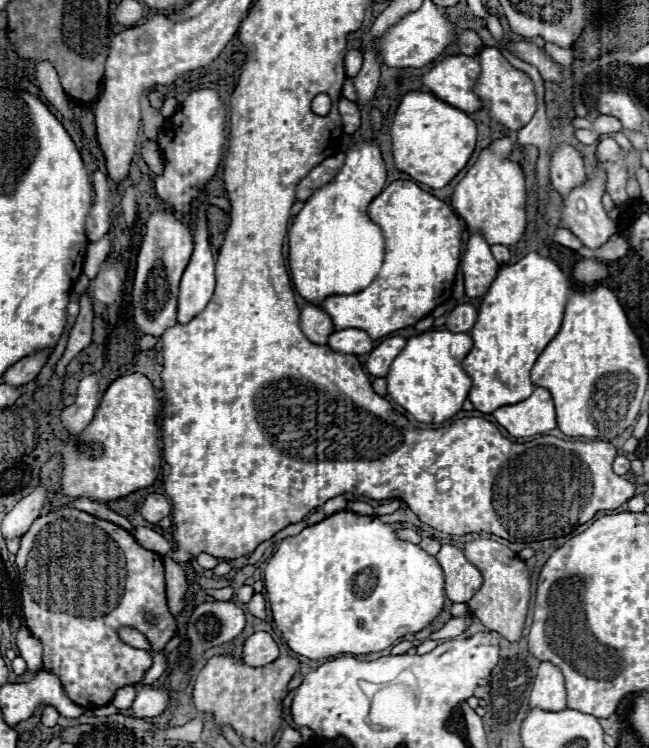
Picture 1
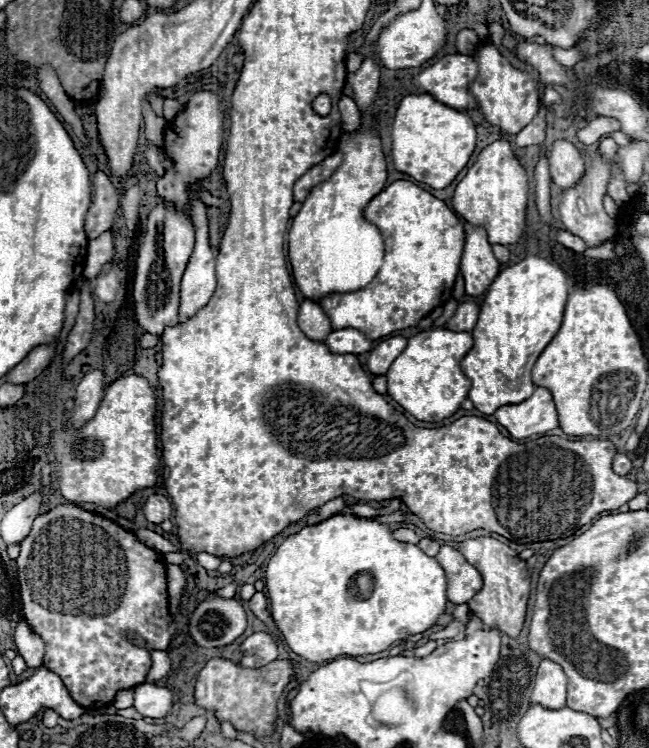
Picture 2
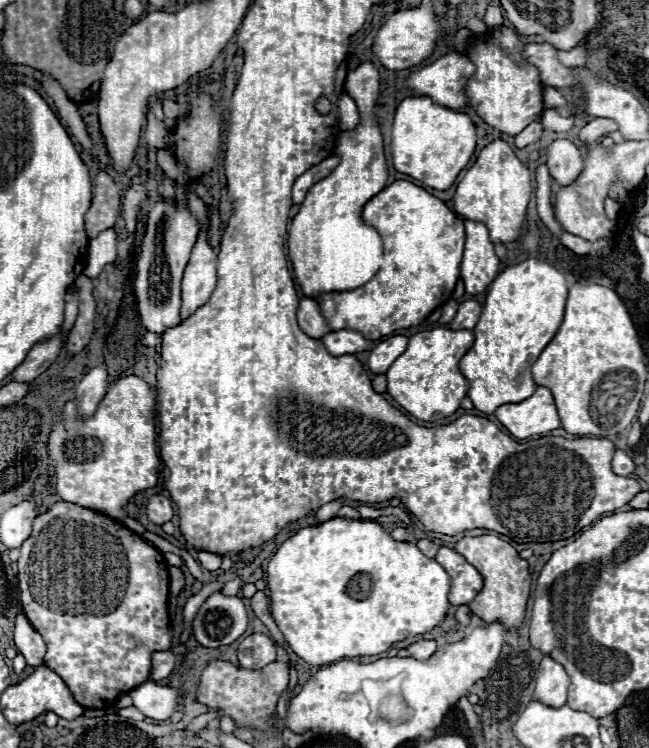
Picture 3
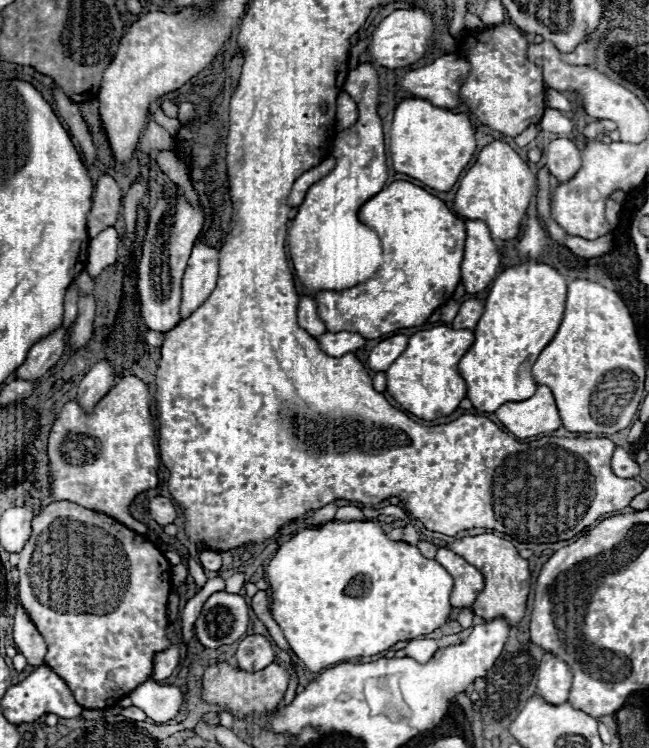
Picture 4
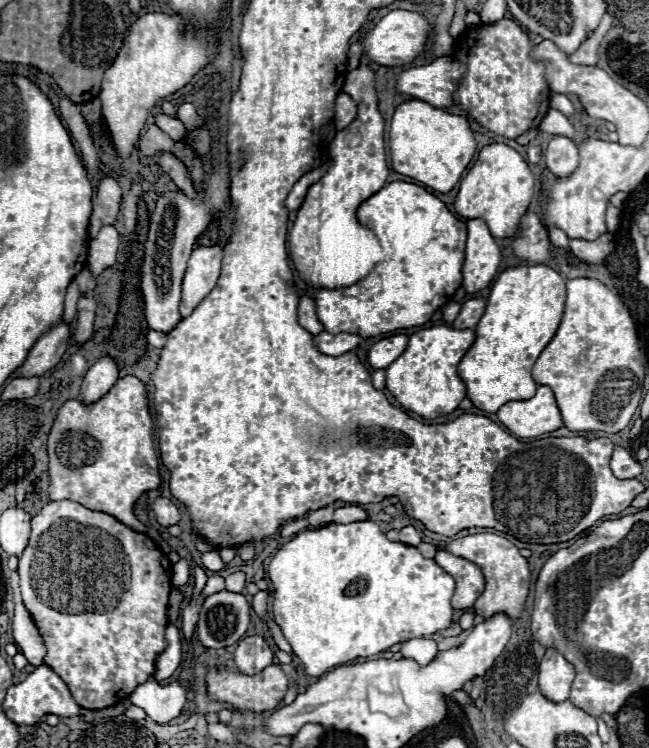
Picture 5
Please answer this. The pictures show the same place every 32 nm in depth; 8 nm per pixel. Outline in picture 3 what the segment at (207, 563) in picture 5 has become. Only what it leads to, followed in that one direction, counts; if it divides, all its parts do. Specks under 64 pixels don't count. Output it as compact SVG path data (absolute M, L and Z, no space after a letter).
M200 552L198 554L198 562L202 568L206 570L218 570L220 568L220 562L222 562L222 556L220 554L212 554L212 552Z

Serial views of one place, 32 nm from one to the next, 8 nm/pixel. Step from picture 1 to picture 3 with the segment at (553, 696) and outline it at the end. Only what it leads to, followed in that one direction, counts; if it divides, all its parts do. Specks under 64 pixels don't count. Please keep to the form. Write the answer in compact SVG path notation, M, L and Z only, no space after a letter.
M544 656L536 676L534 698L548 706L564 706L568 696L568 686L570 686L570 676L566 668L554 658Z

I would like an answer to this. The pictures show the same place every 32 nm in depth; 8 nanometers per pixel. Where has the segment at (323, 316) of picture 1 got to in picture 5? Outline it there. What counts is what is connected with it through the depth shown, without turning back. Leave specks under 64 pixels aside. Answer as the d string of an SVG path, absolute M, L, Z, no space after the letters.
M302 296L298 302L298 322L302 328L306 328L310 334L320 334L324 332L322 322L316 316L316 304L312 298Z

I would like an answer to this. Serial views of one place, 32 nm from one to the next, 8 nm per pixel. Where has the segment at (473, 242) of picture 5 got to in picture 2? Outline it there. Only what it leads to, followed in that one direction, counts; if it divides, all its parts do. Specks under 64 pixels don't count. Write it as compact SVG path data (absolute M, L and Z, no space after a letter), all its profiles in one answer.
M466 222L466 246L460 272L466 282L466 294L470 296L484 294L492 284L492 278L500 272L500 262L496 260L488 234L482 226Z

